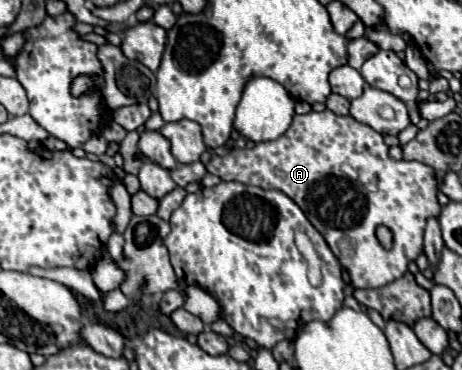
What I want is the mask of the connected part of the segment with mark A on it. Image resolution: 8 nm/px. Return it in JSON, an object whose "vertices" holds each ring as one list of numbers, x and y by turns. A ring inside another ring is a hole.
{"vertices":[[330,110,294,116,292,126,284,136,272,142,260,142,254,148,234,148,226,156,214,156,206,168,226,182,242,182,264,190,274,188,296,200,312,226,324,236,330,250,338,256,340,264,350,272,354,288,380,288,400,278,408,270,408,262,414,262,424,252,422,232,428,218,440,218,442,210,436,200,438,184,432,168,420,162,392,160,382,134,350,116,336,116],[378,226,386,226,392,232,390,250,382,248,376,236]]}

